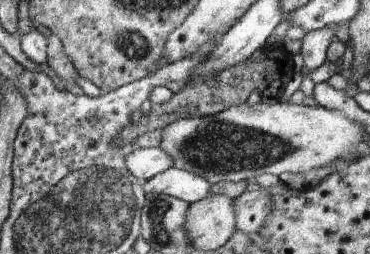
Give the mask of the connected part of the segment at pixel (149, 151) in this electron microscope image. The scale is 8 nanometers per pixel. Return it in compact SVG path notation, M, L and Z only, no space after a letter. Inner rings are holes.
M160 147L128 150L126 167L142 182L173 167L173 159Z

